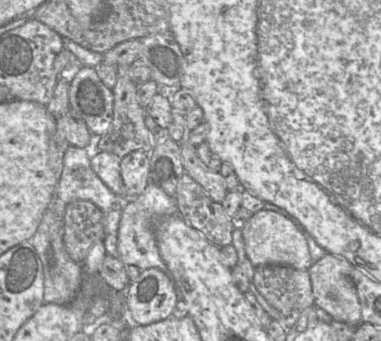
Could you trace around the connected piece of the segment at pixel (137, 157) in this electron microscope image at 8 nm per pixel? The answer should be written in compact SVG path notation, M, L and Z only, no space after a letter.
M133 151L121 159L121 176L127 200L140 196L149 184L149 163L149 152L144 151Z

